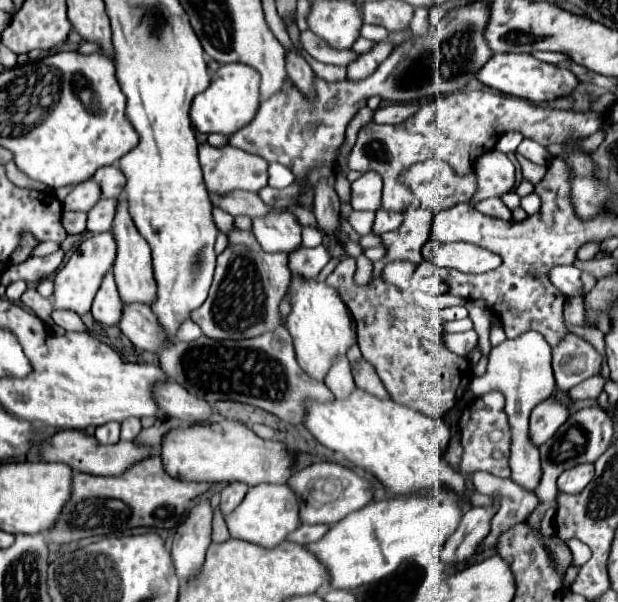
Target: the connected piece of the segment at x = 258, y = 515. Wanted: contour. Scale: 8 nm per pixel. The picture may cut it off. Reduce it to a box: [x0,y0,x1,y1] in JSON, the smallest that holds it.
[226,484,300,548]

